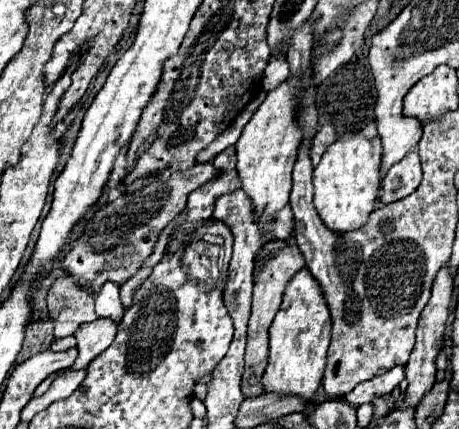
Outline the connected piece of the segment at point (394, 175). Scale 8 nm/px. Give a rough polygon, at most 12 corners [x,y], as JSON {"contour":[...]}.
{"contour":[[417,151],[391,167],[381,203],[411,195],[421,183]]}

